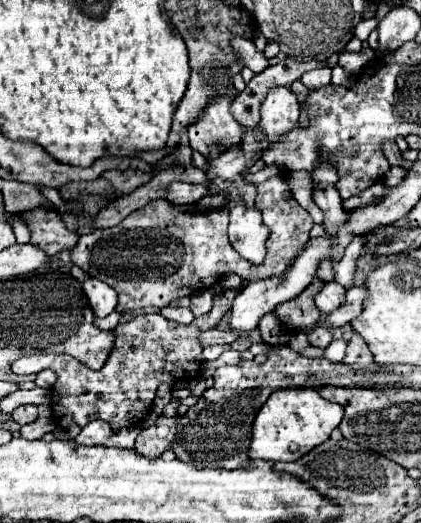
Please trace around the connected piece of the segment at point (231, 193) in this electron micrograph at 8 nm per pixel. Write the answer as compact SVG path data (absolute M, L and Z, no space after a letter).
M234 177L232 181L212 179L212 181L210 181L210 191L212 191L212 193L216 193L216 191L228 193L228 207L230 207L228 235L230 235L232 247L234 247L244 259L248 259L250 263L262 263L262 261L264 261L264 255L266 255L264 243L266 243L268 235L270 235L270 229L262 223L260 211L254 207L254 195L256 195L254 185L244 183L242 177Z

